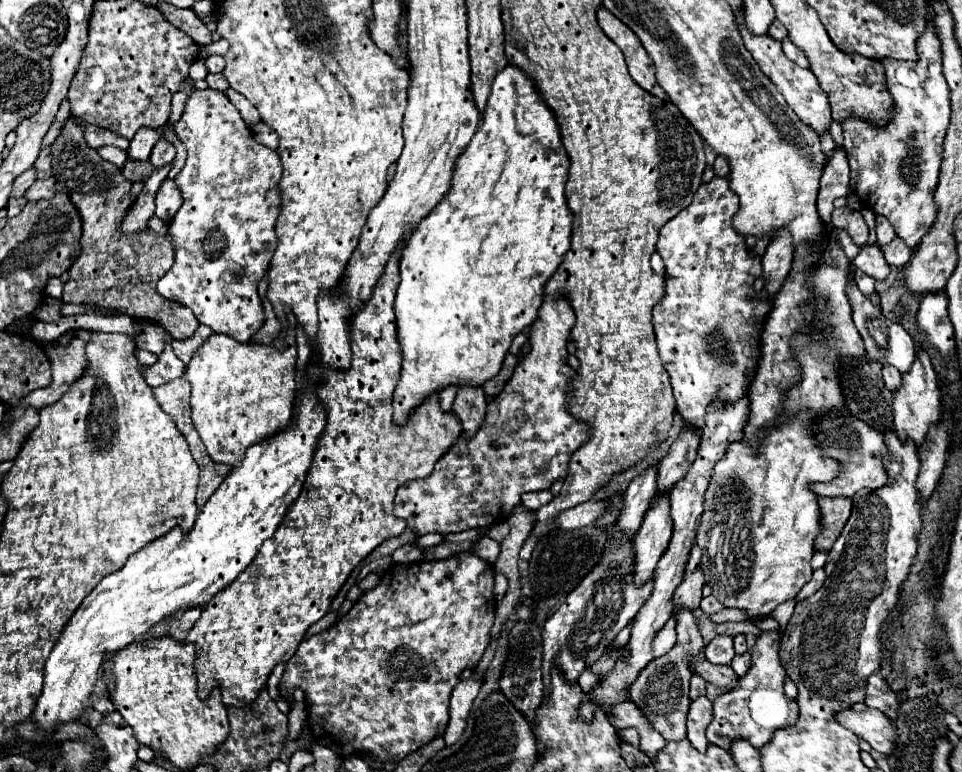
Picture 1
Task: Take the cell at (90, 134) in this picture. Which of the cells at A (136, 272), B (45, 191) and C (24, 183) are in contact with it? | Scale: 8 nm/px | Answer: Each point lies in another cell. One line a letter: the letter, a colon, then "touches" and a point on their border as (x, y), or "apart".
A: touches (84, 140)
B: apart
C: apart

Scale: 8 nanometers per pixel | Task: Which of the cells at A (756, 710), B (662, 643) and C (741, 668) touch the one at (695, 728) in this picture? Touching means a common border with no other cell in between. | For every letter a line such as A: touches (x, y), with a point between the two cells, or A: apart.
A: touches (710, 723)
B: apart
C: apart

